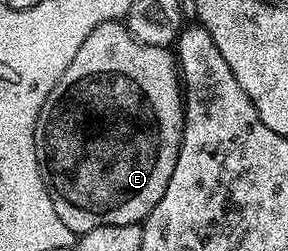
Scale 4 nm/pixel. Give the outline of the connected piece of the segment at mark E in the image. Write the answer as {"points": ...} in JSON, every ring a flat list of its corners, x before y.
{"points":[[105,21,95,27,47,95,35,123,37,161,59,219,74,235,95,227,144,222,171,183,184,126,185,102,174,50,139,43,121,21]]}

